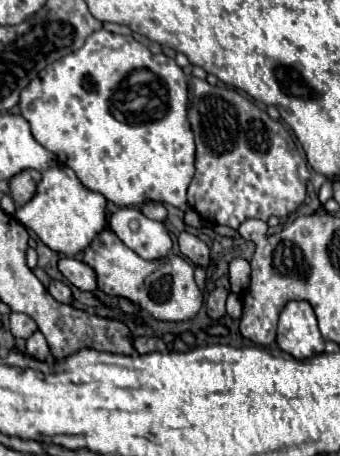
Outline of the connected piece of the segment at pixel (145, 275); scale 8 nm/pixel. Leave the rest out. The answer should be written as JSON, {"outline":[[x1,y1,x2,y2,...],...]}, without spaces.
{"outline":[[109,228,101,230,83,254,83,262,97,274,99,290,103,290,107,296,121,296,131,300,155,320,191,320,203,306,203,294,193,278,193,264,181,256,167,254,159,260,143,260,133,250,129,250]]}

